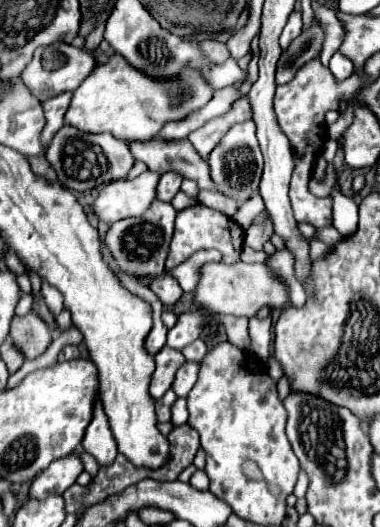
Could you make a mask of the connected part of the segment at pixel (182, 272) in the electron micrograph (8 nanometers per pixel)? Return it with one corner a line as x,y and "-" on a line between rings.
205,249
199,253
193,253
185,263
181,263
177,269
169,271
169,275
175,275
175,279
179,281
181,289
191,293
195,291
195,283
197,283
197,275
199,275
199,267
207,261
221,261
221,253
215,249

